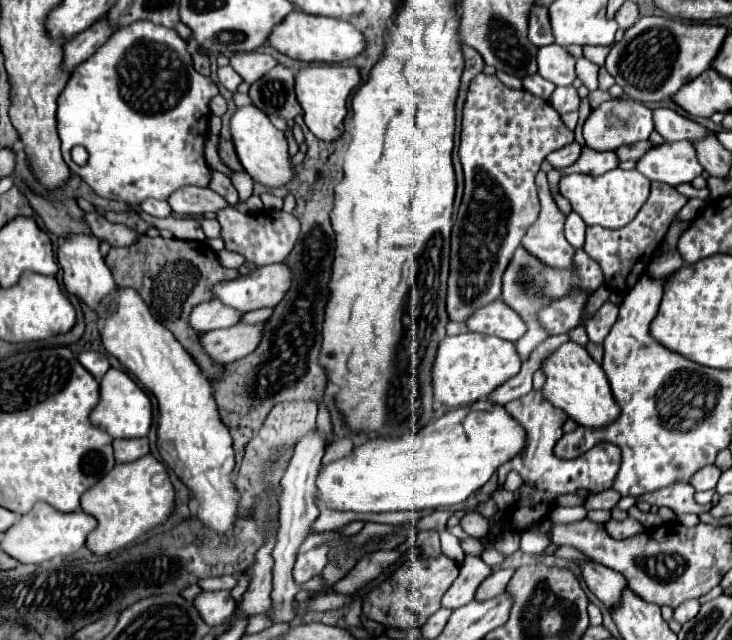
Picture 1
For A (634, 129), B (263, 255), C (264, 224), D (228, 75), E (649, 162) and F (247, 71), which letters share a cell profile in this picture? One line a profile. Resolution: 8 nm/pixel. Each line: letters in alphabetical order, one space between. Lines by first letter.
A
B C
D
E
F

